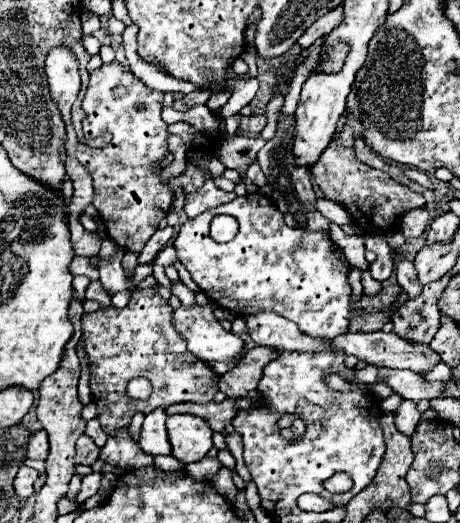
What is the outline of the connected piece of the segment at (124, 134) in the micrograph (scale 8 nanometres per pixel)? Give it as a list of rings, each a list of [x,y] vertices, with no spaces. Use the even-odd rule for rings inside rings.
[[[112,62],[102,64],[94,72],[90,72],[90,82],[86,96],[82,100],[82,110],[86,112],[84,120],[92,120],[94,128],[106,128],[112,134],[112,142],[106,148],[90,148],[82,146],[76,138],[72,122],[66,124],[66,152],[68,156],[78,158],[78,162],[86,168],[86,172],[94,180],[94,200],[108,238],[112,238],[126,252],[132,250],[136,254],[142,252],[148,238],[158,230],[160,220],[170,212],[172,192],[170,188],[194,184],[200,188],[204,184],[204,170],[208,170],[214,178],[222,176],[226,166],[216,156],[202,156],[196,166],[188,164],[186,172],[178,178],[172,178],[168,184],[162,184],[160,172],[154,170],[154,162],[162,160],[168,140],[168,126],[160,118],[162,110],[162,92],[156,92],[144,82],[140,82],[126,66]],[[136,104],[146,104],[144,110],[136,110]]]

